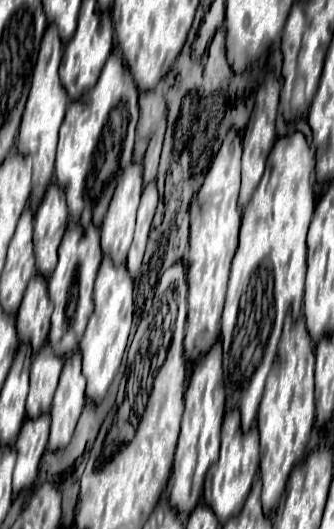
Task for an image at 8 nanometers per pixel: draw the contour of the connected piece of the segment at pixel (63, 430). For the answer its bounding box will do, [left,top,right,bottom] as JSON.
[49,351,85,451]

